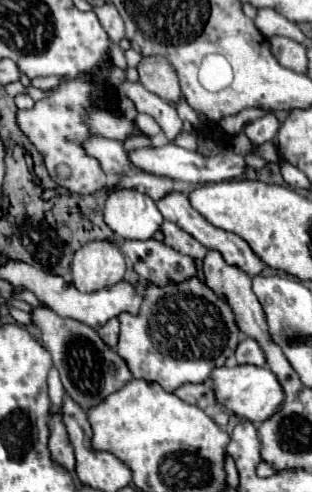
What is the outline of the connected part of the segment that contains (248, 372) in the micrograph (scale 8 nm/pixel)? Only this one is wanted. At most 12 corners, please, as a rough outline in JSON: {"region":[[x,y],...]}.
{"region":[[221,366],[215,398],[229,412],[263,422],[283,390],[269,368]]}

